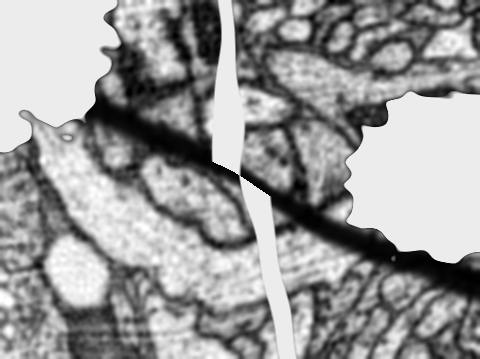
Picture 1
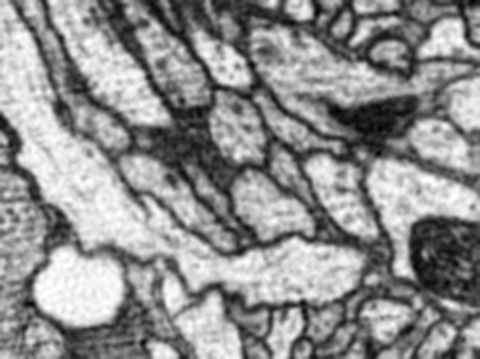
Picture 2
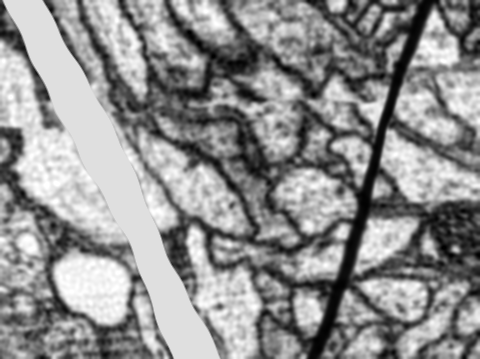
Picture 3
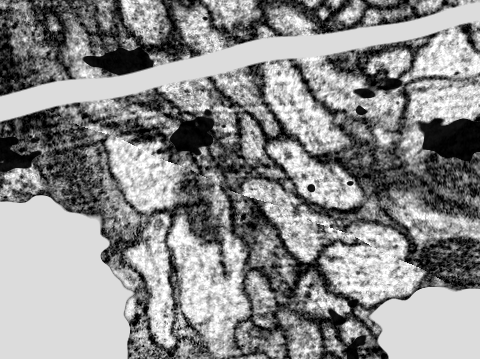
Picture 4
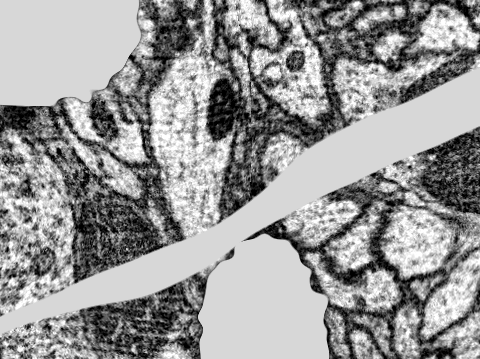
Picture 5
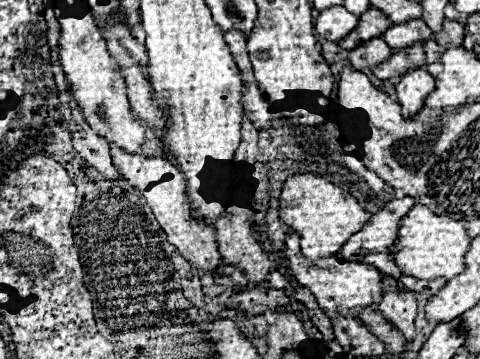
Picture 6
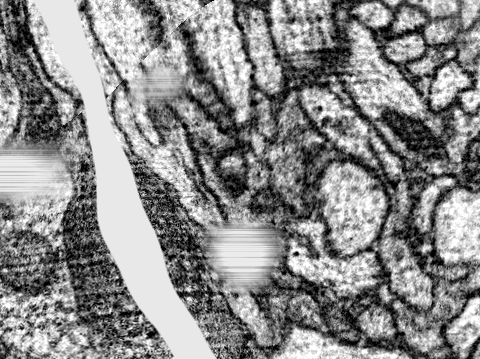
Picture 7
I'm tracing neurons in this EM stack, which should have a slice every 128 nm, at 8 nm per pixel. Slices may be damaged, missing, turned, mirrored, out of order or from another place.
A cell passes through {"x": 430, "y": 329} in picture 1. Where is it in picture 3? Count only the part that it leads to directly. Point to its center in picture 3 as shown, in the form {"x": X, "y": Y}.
{"x": 474, "y": 315}

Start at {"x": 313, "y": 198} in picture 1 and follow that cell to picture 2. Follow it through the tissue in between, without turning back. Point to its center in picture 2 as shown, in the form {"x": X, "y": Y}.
{"x": 299, "y": 137}

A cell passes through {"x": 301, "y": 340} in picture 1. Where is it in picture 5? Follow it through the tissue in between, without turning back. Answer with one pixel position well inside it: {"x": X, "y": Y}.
{"x": 354, "y": 250}

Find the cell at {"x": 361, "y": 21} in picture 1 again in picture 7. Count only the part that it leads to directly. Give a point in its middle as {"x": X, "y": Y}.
{"x": 443, "y": 32}

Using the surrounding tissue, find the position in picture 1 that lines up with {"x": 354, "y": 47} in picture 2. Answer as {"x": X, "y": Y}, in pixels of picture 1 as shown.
{"x": 363, "y": 59}

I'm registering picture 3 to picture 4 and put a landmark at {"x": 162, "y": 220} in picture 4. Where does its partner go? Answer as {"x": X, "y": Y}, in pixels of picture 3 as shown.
{"x": 181, "y": 207}

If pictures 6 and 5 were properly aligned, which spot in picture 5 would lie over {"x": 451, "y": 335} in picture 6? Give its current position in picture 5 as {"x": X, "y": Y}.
{"x": 453, "y": 343}

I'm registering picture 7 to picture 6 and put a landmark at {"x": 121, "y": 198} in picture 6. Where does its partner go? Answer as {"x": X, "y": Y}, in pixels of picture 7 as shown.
{"x": 149, "y": 184}

